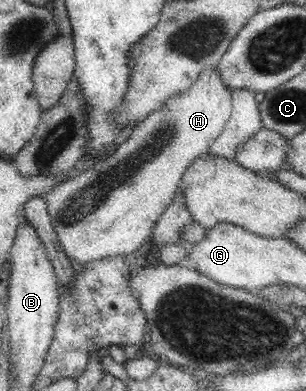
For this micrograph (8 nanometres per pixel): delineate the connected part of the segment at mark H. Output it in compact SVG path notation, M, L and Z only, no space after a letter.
M217 67L204 69L184 95L147 115L112 157L52 187L44 195L47 214L68 261L84 266L112 255L132 255L149 241L186 169L220 137L232 108L231 92L220 83Z

